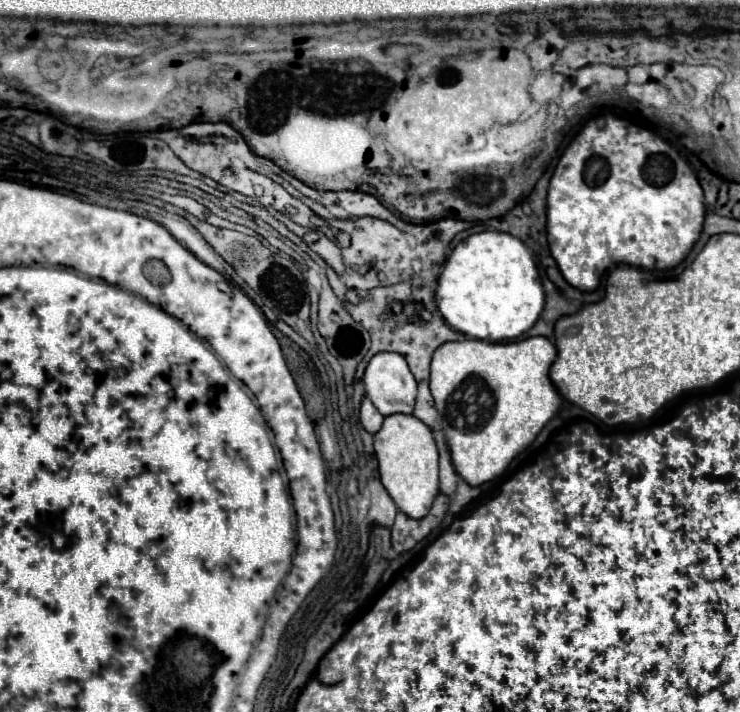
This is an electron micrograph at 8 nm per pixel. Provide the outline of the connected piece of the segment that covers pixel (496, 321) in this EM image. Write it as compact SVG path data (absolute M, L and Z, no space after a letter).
M479 232L459 242L445 262L435 292L437 308L451 328L485 342L513 340L539 318L545 294L529 248L505 232Z

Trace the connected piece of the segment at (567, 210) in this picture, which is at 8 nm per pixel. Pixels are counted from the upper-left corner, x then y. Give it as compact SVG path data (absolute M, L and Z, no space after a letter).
M609 114L601 120L601 124L589 120L563 152L551 176L547 194L547 240L551 256L563 278L583 292L597 290L601 276L613 264L657 270L675 268L691 252L705 220L705 202L699 180L671 144L647 128L619 116Z

